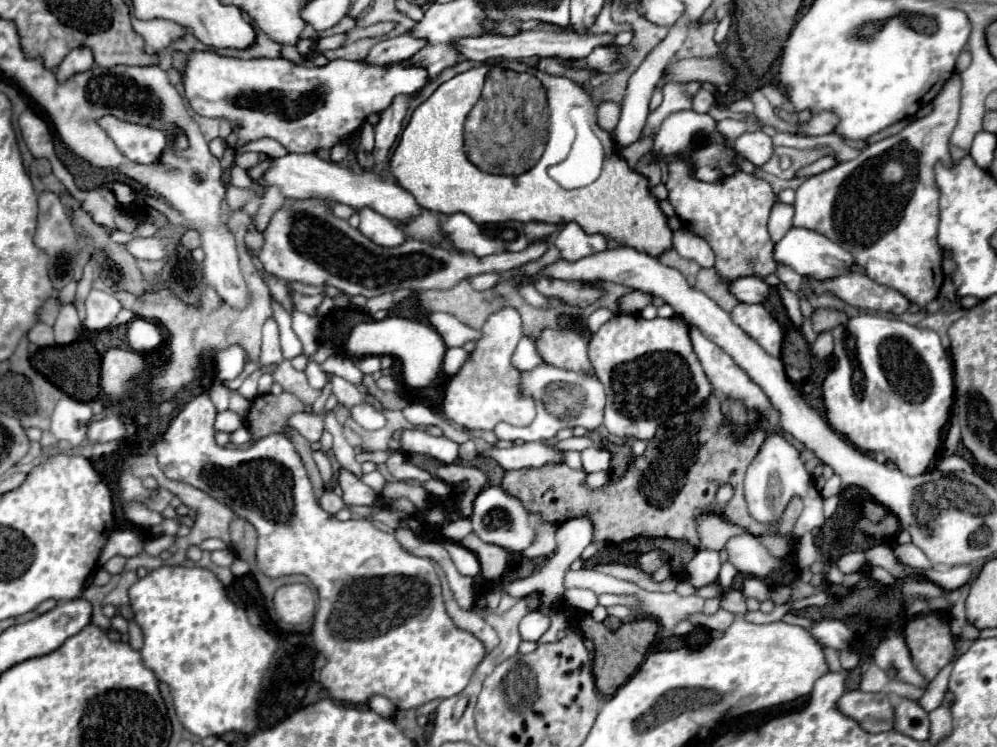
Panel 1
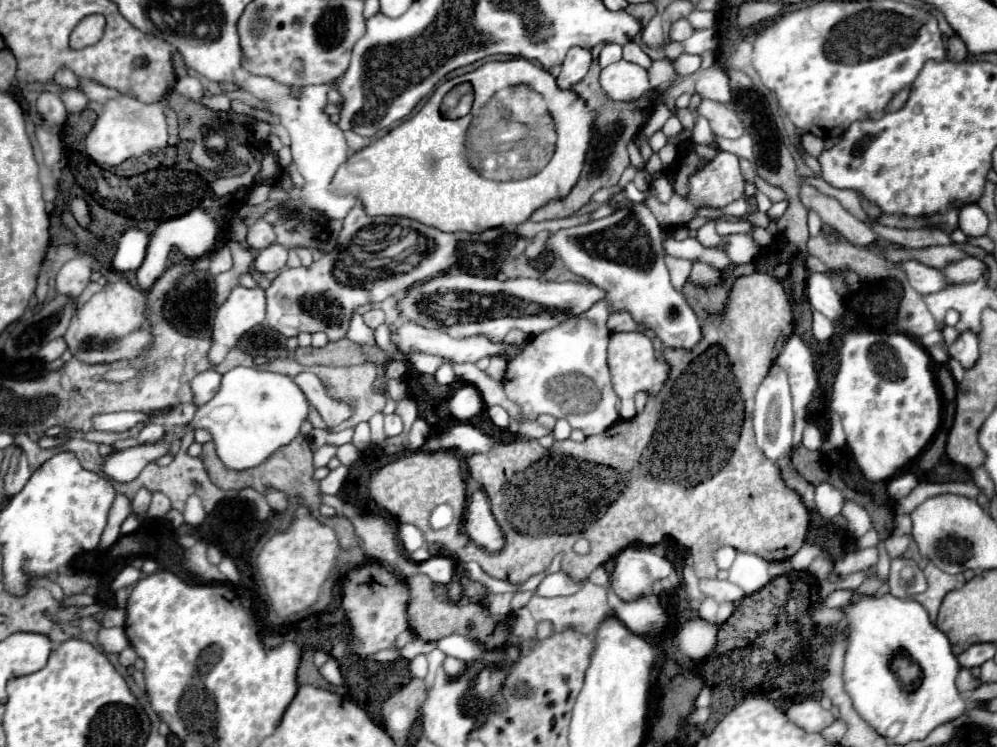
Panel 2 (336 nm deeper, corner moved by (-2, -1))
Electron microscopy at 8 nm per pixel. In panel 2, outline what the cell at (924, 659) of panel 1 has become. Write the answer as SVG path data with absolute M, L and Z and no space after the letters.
M961 669L959 677L957 677L957 687L959 687L959 691L973 691L977 687L977 681L971 677L971 671Z

